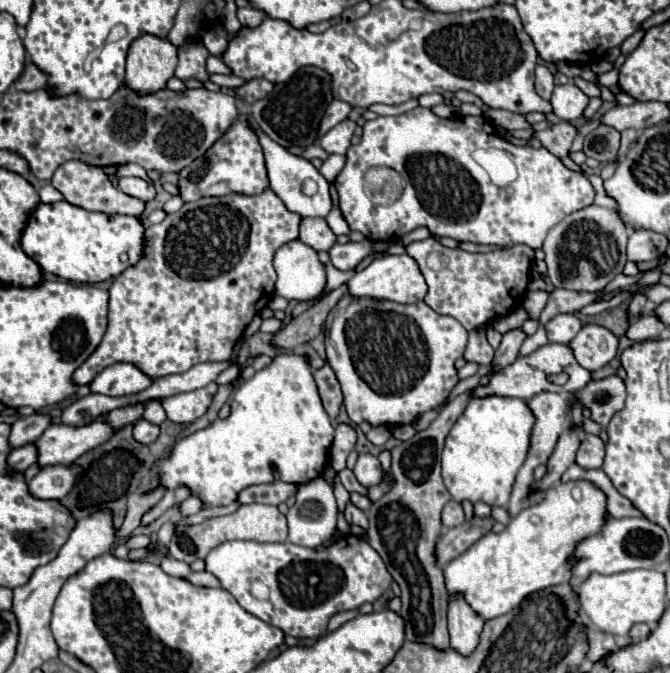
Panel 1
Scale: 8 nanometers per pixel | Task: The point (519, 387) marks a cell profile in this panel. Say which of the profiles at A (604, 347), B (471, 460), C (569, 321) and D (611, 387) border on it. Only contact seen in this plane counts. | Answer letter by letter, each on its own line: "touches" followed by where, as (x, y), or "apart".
A: touches (577, 360)
B: touches (502, 395)
C: touches (559, 342)
D: touches (584, 387)

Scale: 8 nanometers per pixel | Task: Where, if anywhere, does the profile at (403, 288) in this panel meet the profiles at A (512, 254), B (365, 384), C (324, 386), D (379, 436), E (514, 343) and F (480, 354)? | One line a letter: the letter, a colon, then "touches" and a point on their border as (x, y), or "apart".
A: touches (419, 271)
B: touches (383, 299)
C: apart
D: apart
E: apart
F: apart

